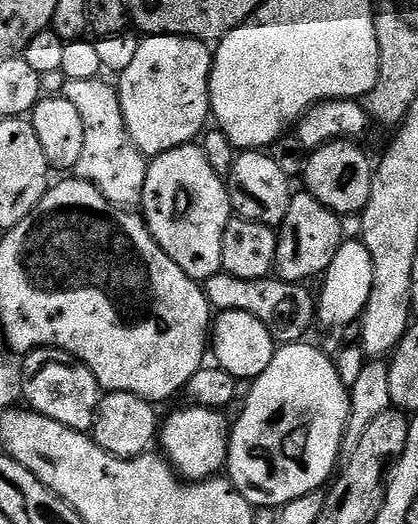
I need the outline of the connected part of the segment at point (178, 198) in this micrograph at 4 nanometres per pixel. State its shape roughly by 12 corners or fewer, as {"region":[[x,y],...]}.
{"region":[[200,145],[148,163],[151,236],[197,282],[222,273],[234,217]]}

